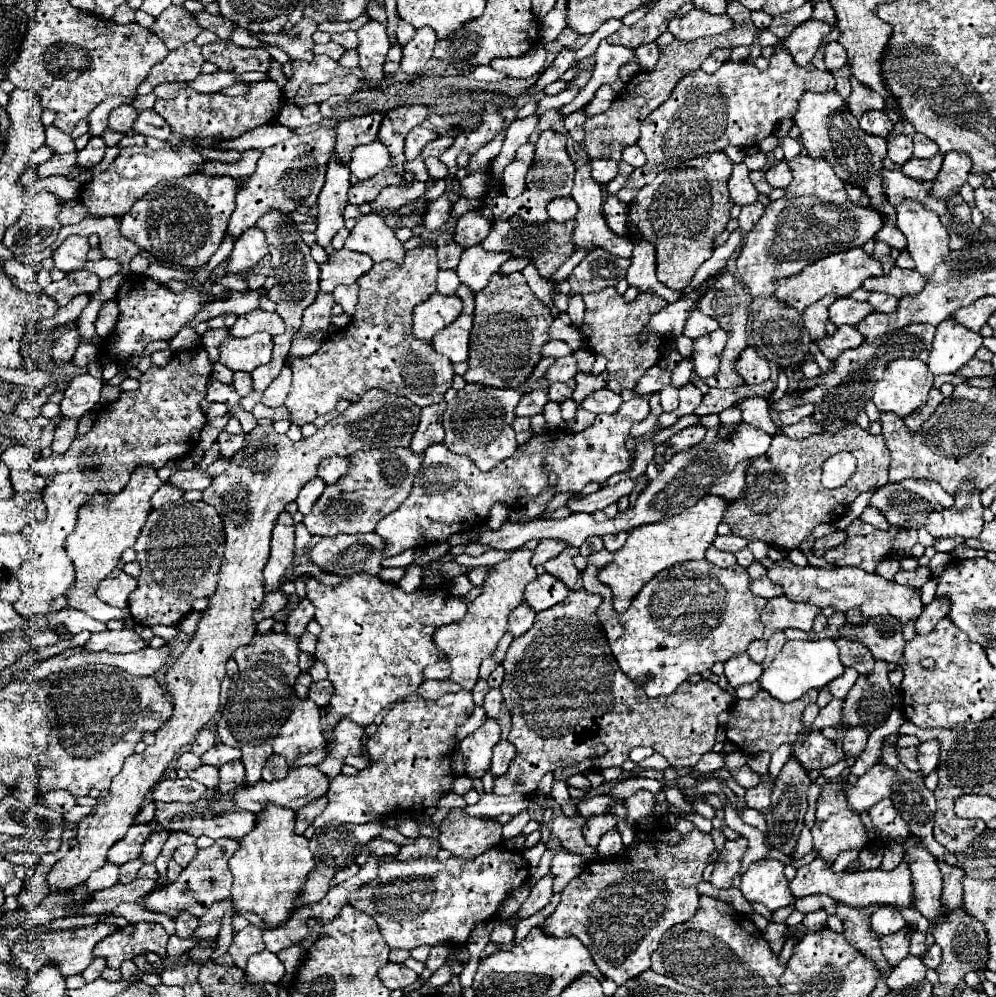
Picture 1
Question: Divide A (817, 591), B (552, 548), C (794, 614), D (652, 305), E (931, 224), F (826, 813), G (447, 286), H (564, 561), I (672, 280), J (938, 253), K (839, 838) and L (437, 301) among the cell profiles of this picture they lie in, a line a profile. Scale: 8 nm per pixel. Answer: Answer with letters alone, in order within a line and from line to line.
A
B
C
D
E J
F K
G
H
I
L

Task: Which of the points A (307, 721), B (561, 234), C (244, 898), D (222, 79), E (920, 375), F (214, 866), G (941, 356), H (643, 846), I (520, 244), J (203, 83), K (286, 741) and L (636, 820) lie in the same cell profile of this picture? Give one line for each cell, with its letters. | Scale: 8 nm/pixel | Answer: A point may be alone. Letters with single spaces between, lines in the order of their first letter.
A K
B I
C
D J
E
F
G
H L

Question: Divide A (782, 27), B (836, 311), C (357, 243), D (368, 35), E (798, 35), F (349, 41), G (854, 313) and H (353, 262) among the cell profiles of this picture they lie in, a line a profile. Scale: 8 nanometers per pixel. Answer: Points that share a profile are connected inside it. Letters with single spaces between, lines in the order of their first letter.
A
B G
C
D
E
F
H

